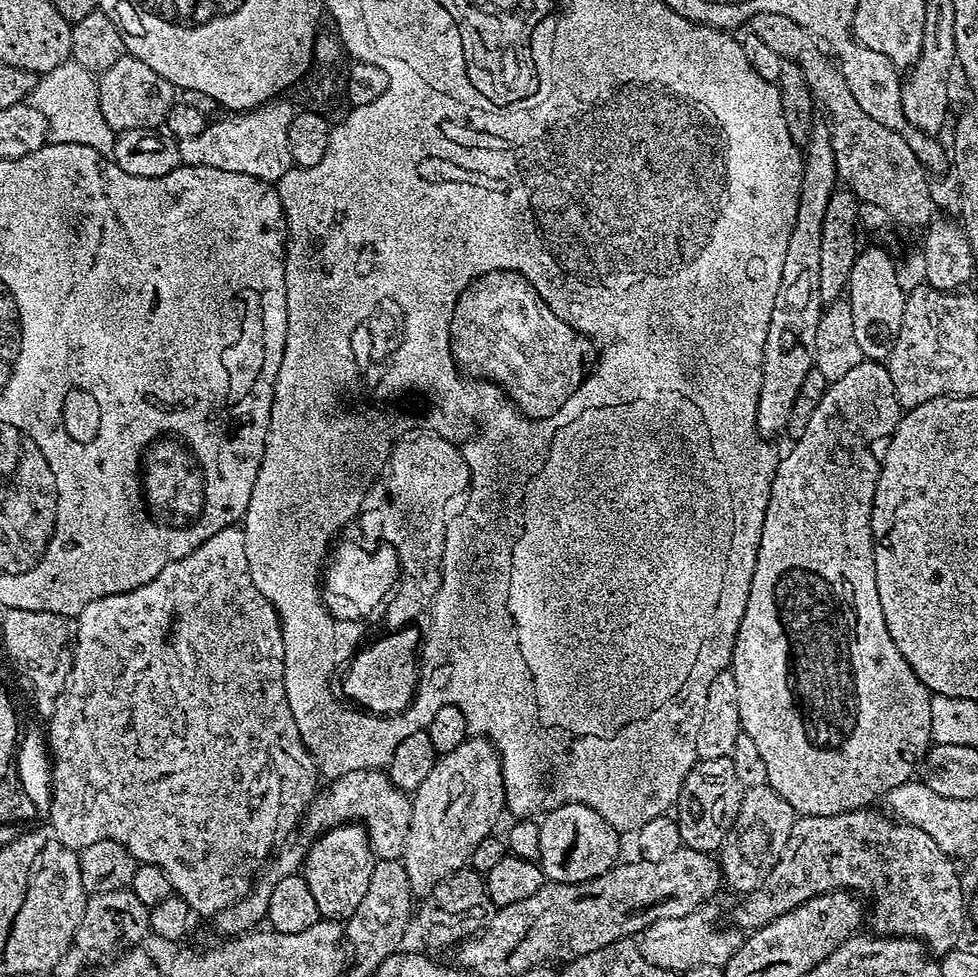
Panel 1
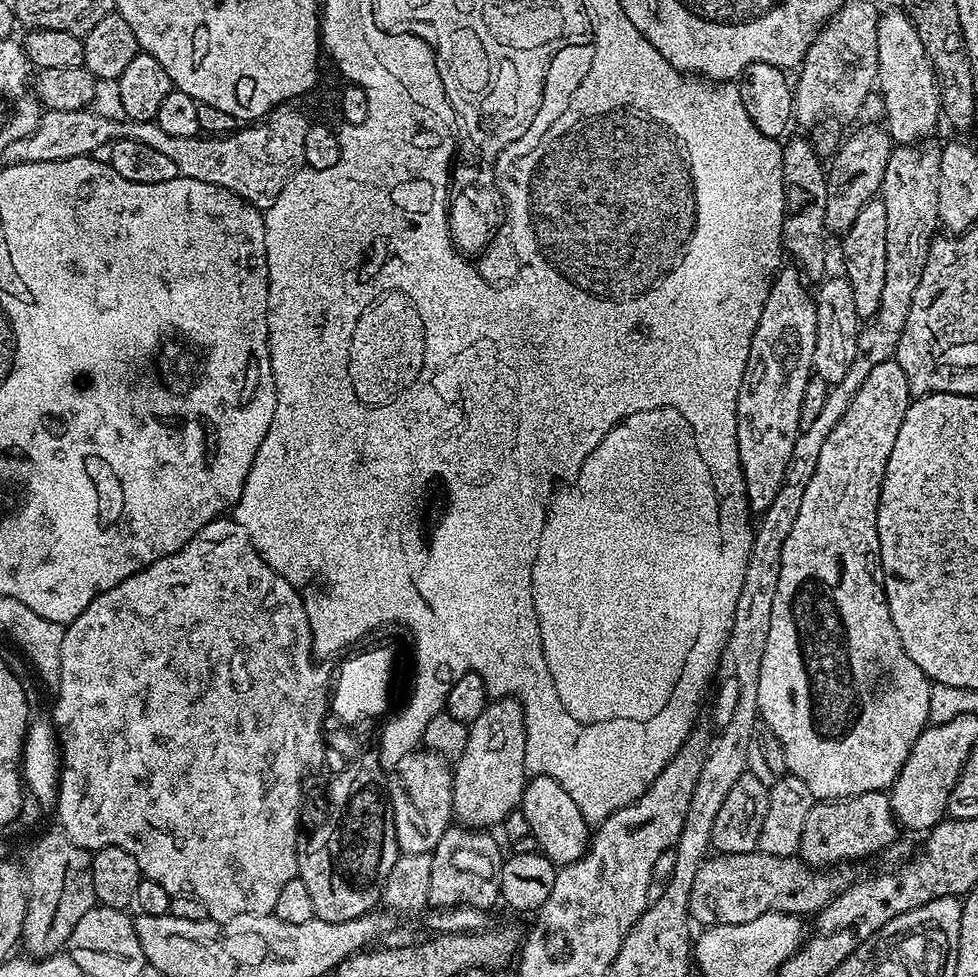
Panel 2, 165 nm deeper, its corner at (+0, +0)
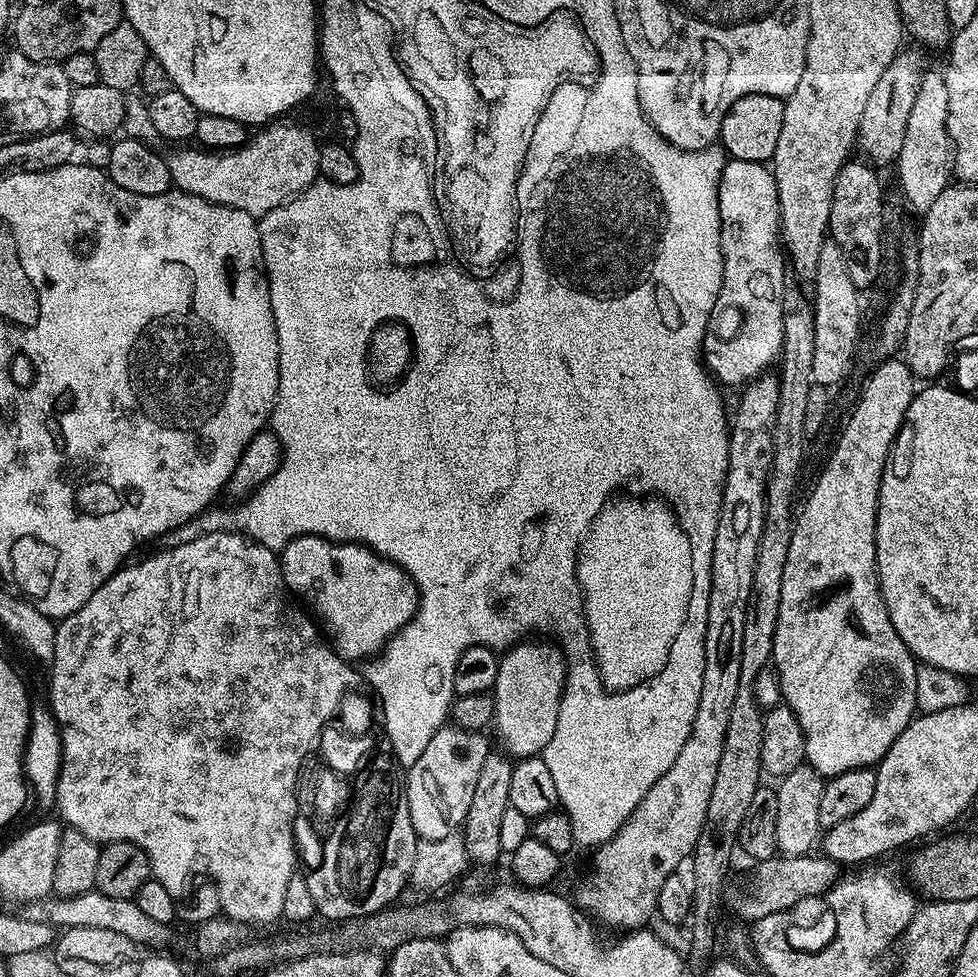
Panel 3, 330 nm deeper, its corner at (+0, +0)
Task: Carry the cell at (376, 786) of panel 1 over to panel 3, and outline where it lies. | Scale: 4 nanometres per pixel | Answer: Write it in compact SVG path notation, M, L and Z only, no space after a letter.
M455 726L439 728L428 737L426 750L422 750L418 762L407 769L404 793L408 799L410 822L420 840L441 840L463 825L466 810L470 810L470 802L474 799L478 770L482 770L482 762L486 762L490 751L486 737Z

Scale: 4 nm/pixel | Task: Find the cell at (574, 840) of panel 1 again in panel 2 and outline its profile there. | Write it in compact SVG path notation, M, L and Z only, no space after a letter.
M533 776L525 783L524 797L520 799L519 811L526 814L530 835L536 840L539 851L548 856L557 866L572 864L581 860L590 843L590 825L578 810L574 798L562 790L558 782L549 776Z

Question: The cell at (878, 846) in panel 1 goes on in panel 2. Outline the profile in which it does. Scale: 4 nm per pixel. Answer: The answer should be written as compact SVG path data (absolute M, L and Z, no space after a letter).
M887 791L867 792L857 796L841 796L839 800L822 800L813 803L810 814L806 814L806 826L800 839L799 859L810 868L830 868L844 866L848 860L860 860L863 856L872 856L875 852L883 853L897 843L898 825L892 812L892 801Z

